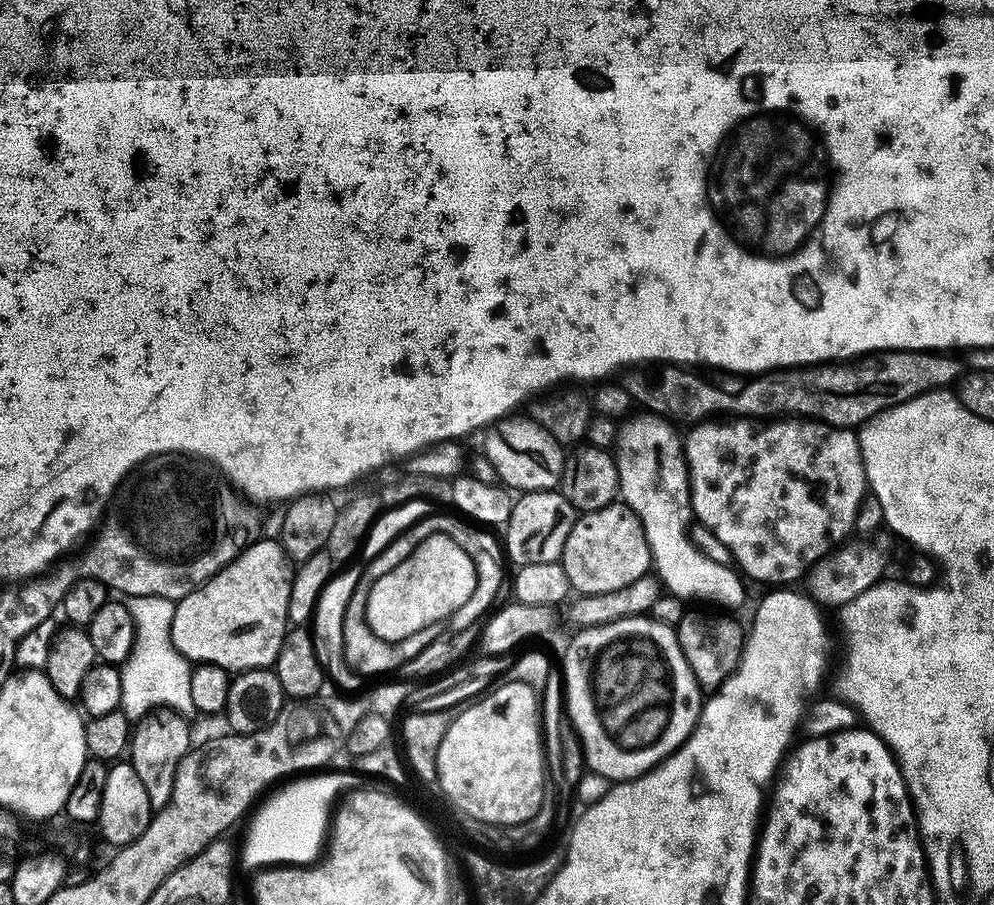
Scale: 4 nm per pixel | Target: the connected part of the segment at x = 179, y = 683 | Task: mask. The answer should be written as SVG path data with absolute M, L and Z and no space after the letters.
M129 596L123 603L136 626L132 652L122 665L124 716L129 722L135 722L162 708L181 714L191 713L190 678L193 665L176 649L172 641L175 603L161 596Z

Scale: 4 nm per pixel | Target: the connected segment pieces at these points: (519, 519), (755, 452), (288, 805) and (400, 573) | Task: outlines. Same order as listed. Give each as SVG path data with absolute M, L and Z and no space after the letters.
M558 490L550 492L525 492L515 497L512 513L503 525L502 548L513 560L513 565L534 562L557 562L564 552L566 538L574 526L578 513L575 506Z
M724 418L719 422L705 422L689 427L688 437L683 437L684 459L688 462L688 489L692 491L692 515L703 527L709 528L734 554L735 567L749 581L761 580L764 586L792 586L795 580L803 581L815 564L833 555L849 539L852 527L860 516L860 503L864 492L869 491L868 479L864 473L864 463L860 453L860 437L851 428L831 428L821 420L803 418L777 418L771 422L757 422L747 418Z
M330 771L304 774L285 783L281 792L274 793L260 809L255 809L252 818L256 821L256 828L251 828L252 844L248 844L248 863L244 865L245 869L311 866L321 859L330 836L330 825L338 801L345 794L361 787L361 777L355 771Z
M436 532L423 537L416 546L388 572L380 572L369 592L366 602L368 625L386 642L396 643L424 626L445 621L474 593L474 564L454 539L446 533Z

